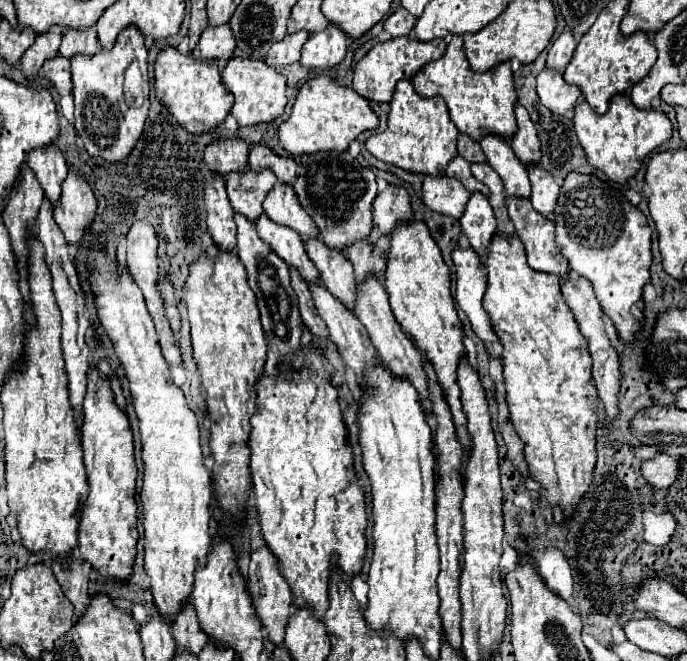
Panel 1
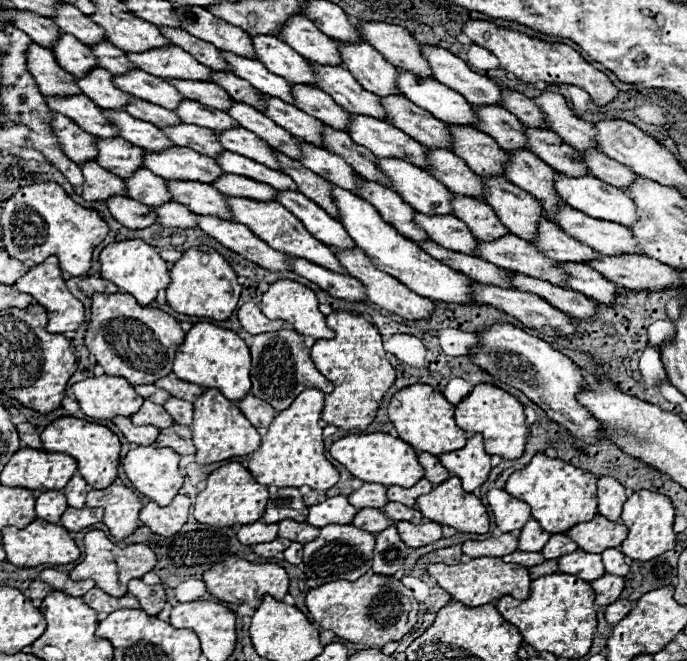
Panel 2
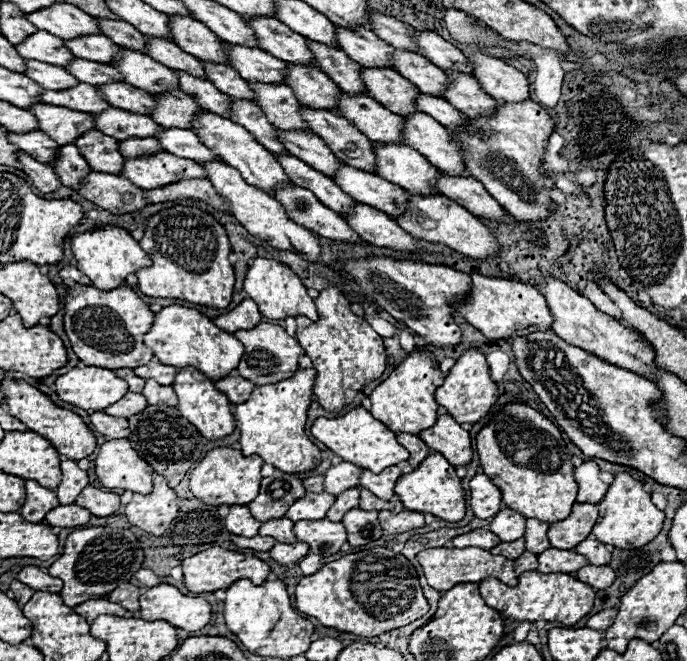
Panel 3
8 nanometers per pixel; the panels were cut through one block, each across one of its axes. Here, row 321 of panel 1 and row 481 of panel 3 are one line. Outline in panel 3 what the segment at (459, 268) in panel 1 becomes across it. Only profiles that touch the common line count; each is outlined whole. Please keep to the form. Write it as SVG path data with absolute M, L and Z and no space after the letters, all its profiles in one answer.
M476 474L470 480L470 504L476 518L492 518L500 508L500 490L486 474Z

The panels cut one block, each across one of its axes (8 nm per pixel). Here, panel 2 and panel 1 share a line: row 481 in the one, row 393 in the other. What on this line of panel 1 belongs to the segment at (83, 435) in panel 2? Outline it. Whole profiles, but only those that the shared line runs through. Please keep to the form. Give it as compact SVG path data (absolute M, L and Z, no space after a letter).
M94 364L88 372L88 386L84 396L84 464L88 474L88 498L82 506L78 524L78 554L90 562L100 574L126 580L132 572L138 542L138 512L136 512L136 464L134 442L126 414L118 408L110 378L102 374Z

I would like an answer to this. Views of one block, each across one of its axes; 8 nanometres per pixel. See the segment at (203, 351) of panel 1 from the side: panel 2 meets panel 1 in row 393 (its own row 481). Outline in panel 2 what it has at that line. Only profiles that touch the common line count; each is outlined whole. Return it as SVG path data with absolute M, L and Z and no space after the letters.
M226 464L214 470L208 476L208 484L202 492L198 492L196 502L194 502L194 518L202 524L226 528L226 526L244 526L252 524L262 518L264 508L268 502L268 490L262 484L256 484L250 476L250 472L242 464Z

